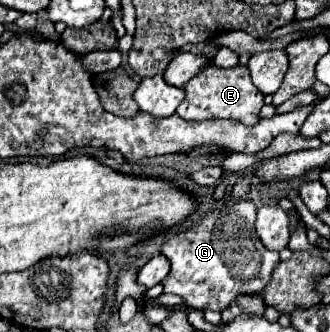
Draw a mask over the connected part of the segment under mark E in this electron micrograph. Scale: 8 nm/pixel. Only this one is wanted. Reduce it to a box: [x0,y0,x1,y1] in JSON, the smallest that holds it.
[177,66,263,126]

